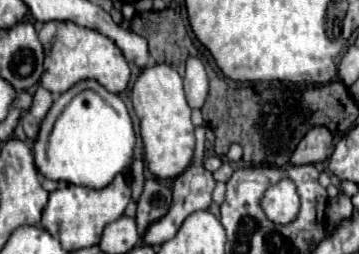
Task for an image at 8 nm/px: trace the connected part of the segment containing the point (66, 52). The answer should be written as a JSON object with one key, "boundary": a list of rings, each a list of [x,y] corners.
{"boundary":[[[49,21],[39,31],[39,39],[45,49],[45,73],[41,77],[41,85],[55,97],[83,79],[95,79],[111,93],[121,93],[127,87],[131,75],[129,63],[109,37],[71,21]]]}

